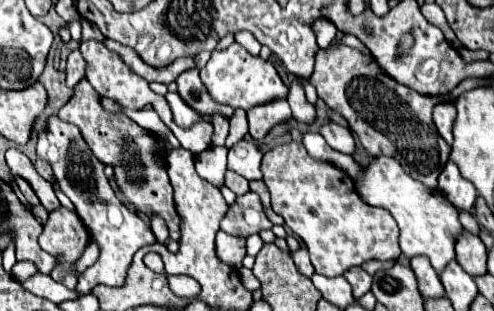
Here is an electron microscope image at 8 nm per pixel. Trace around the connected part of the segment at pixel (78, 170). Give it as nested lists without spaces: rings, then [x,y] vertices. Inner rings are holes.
[[[51,115],[47,127],[39,133],[37,155],[53,167],[59,189],[73,201],[79,217],[83,219],[85,225],[91,227],[93,239],[101,247],[101,255],[99,255],[97,263],[79,275],[75,291],[79,295],[85,295],[99,283],[109,285],[109,287],[123,285],[133,253],[139,247],[155,241],[151,227],[137,213],[129,211],[115,197],[115,193],[113,193],[105,173],[103,173],[105,165],[91,153],[91,149],[87,147],[87,143],[83,141],[83,137],[75,125],[61,121],[57,115]]]

